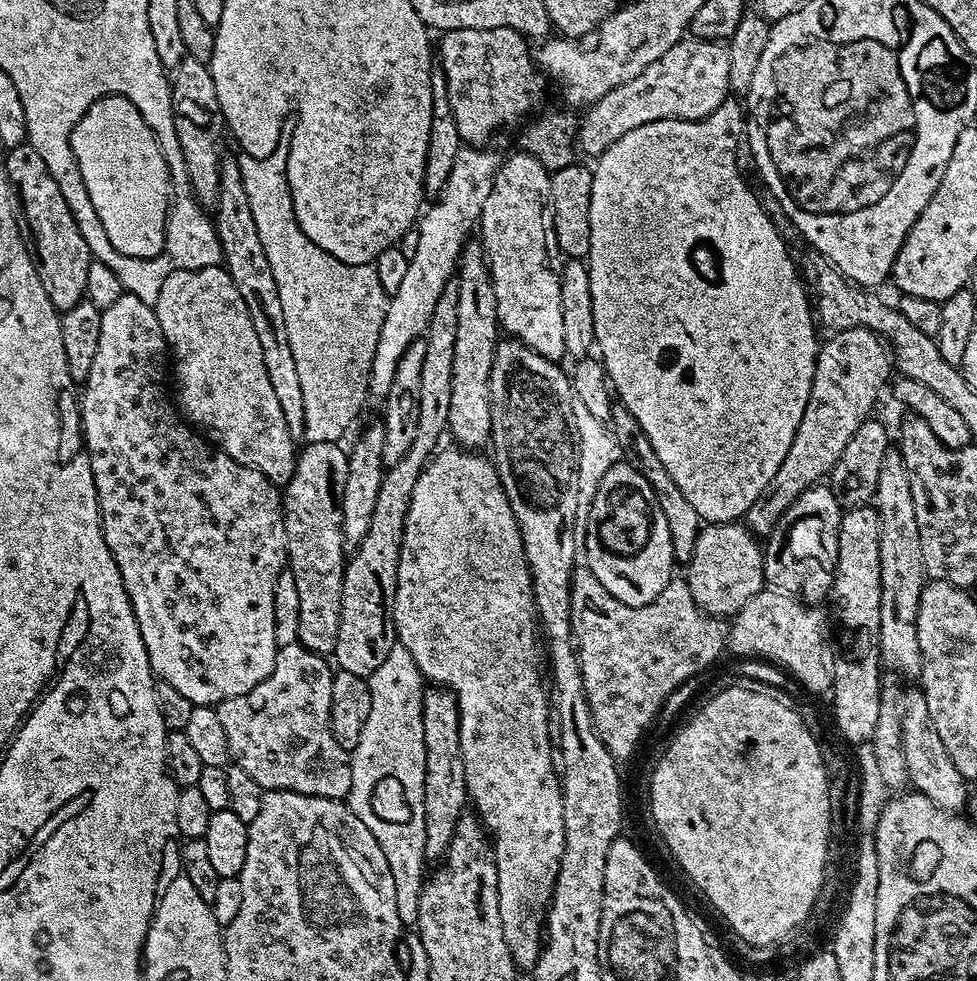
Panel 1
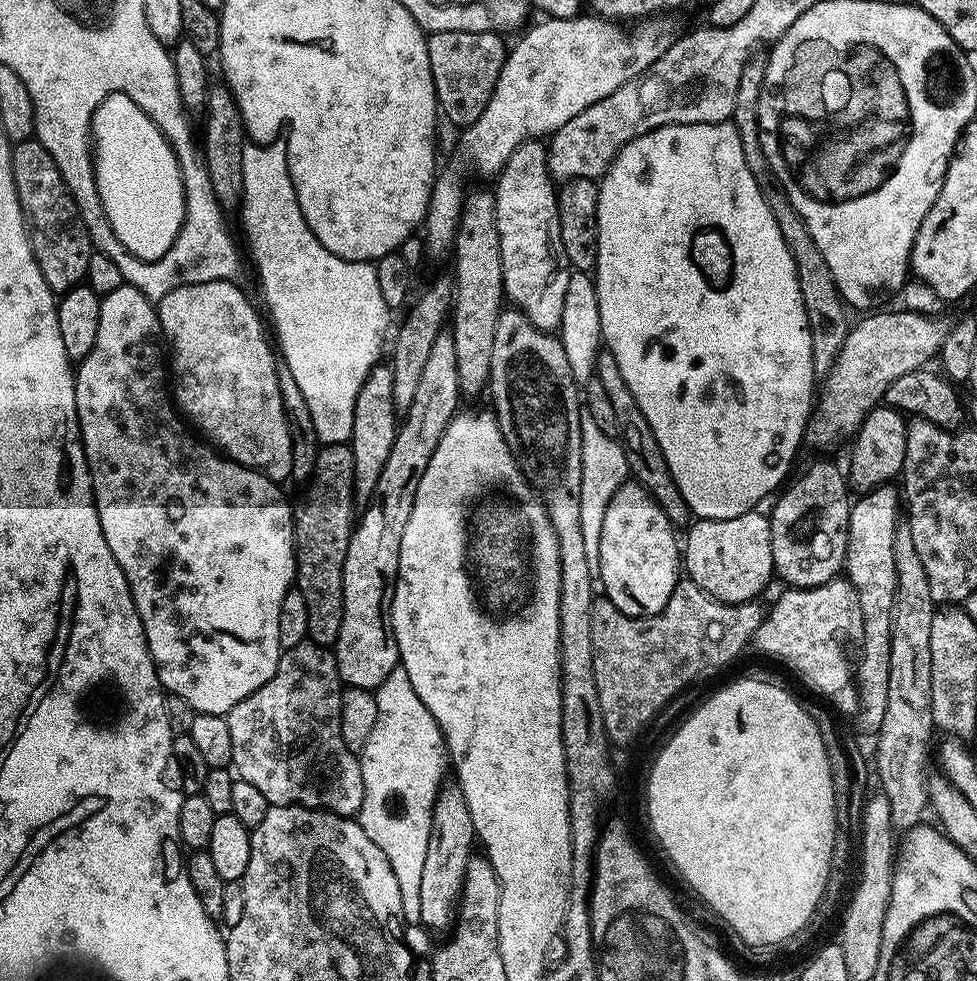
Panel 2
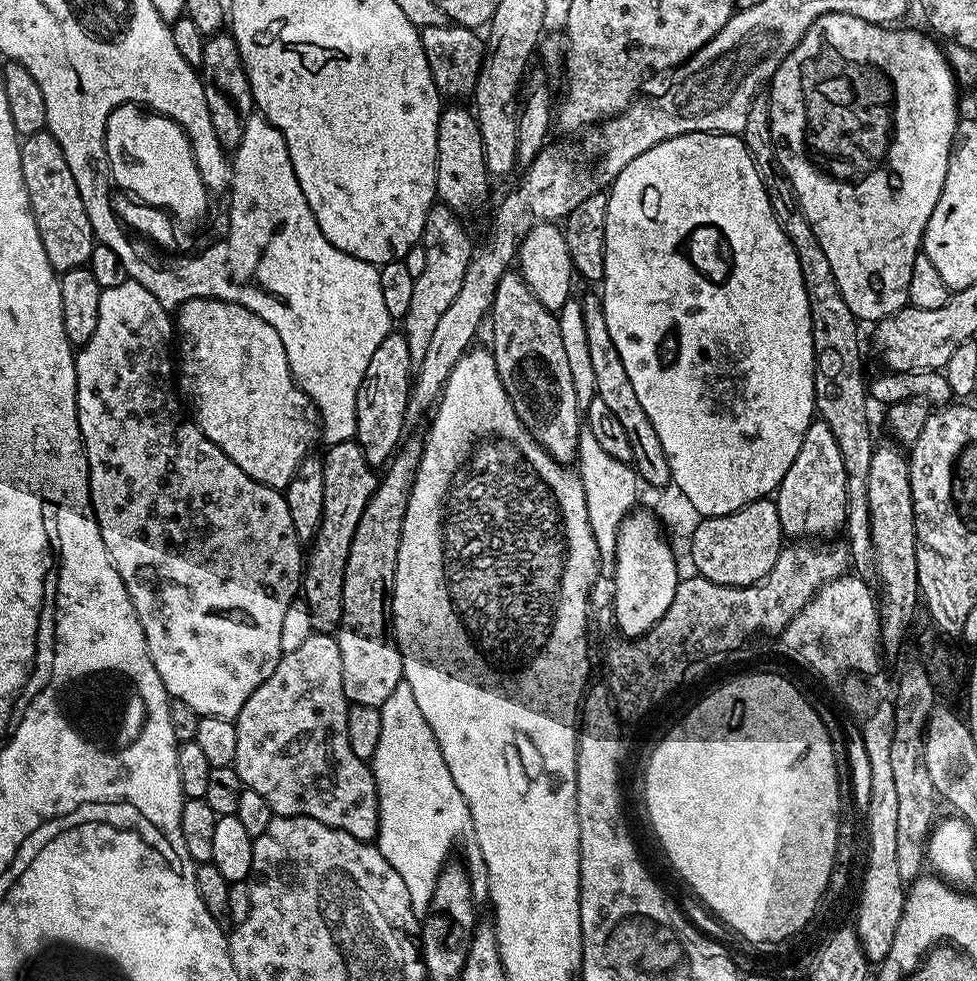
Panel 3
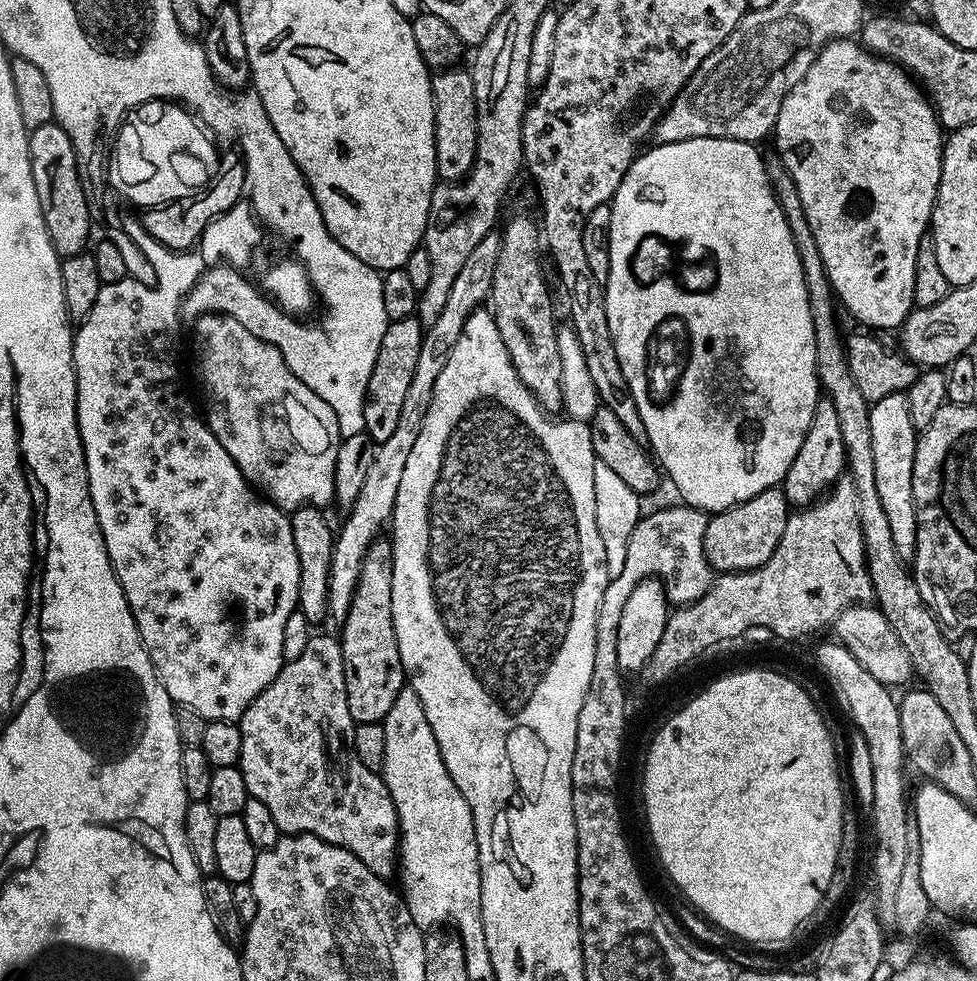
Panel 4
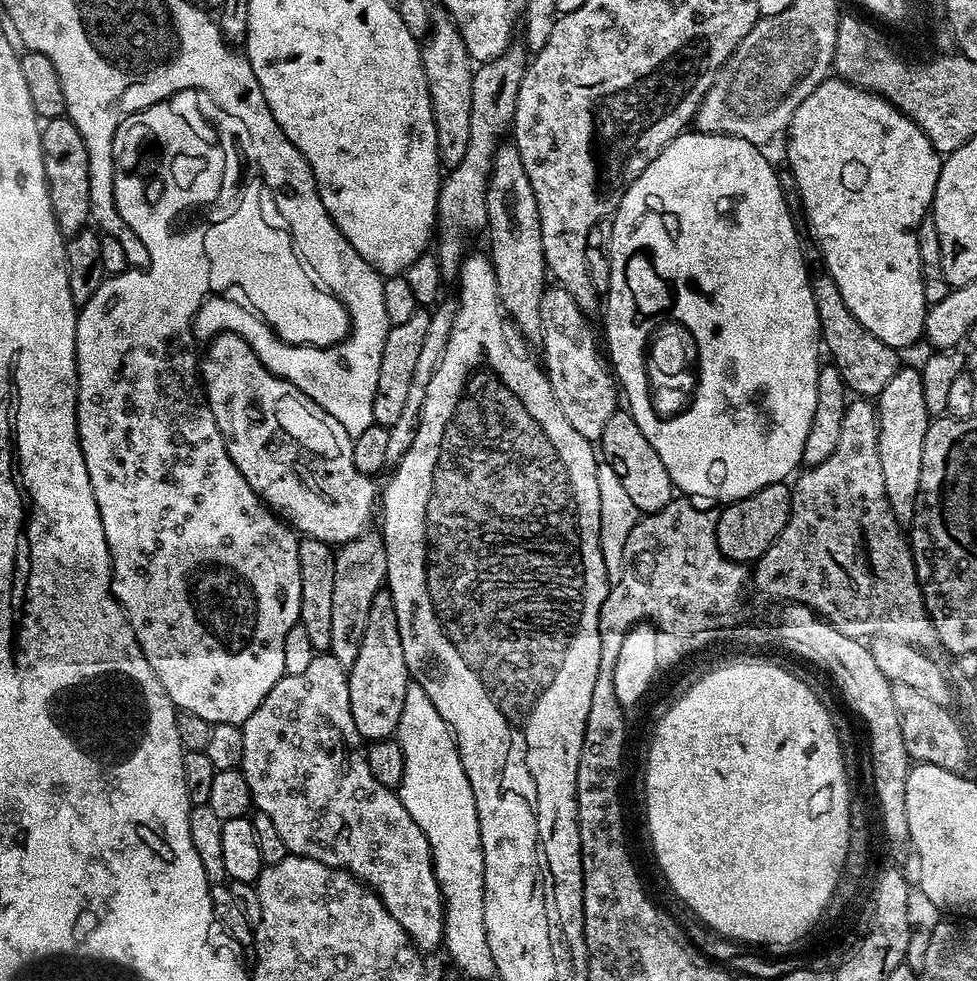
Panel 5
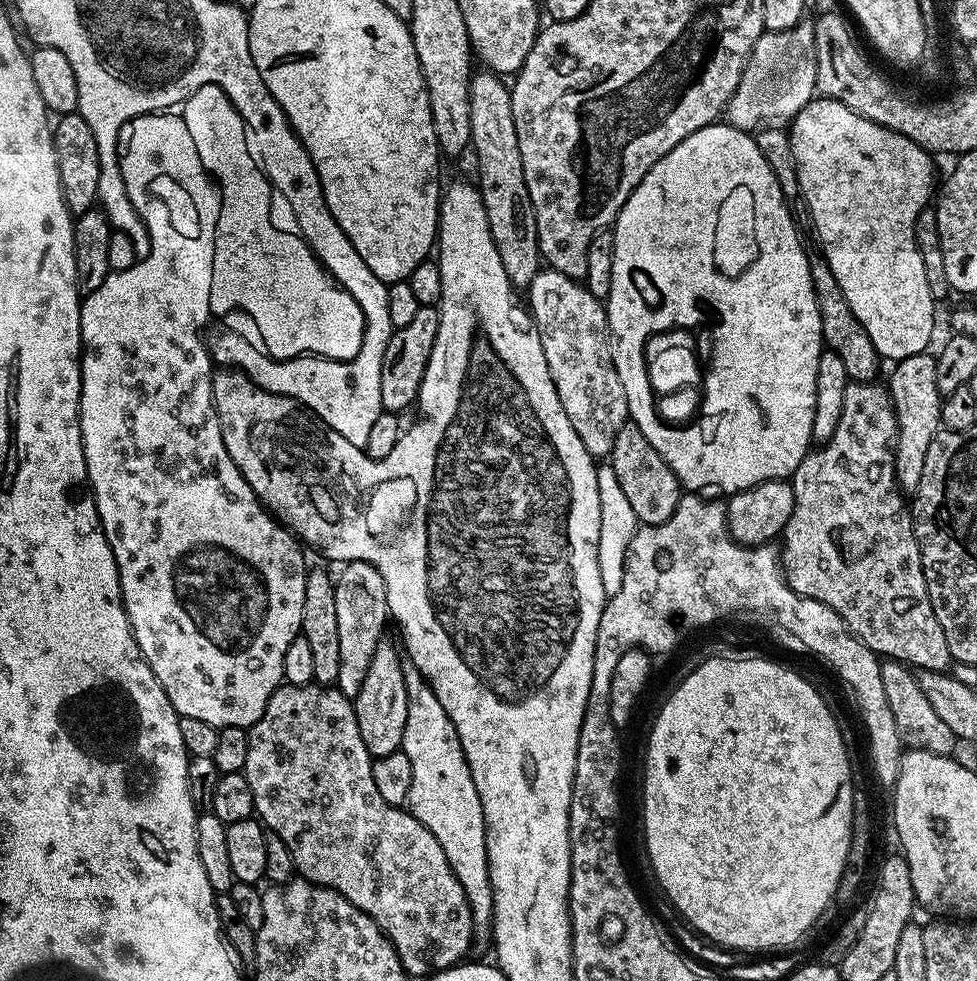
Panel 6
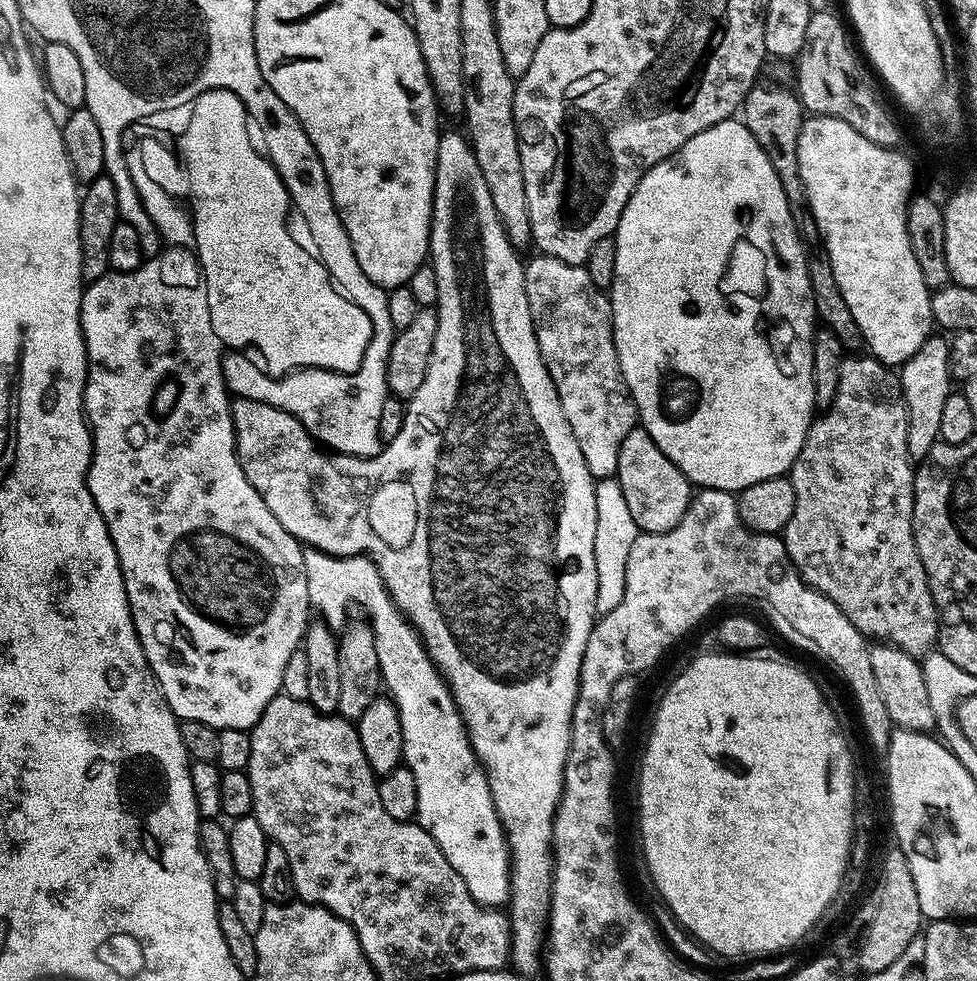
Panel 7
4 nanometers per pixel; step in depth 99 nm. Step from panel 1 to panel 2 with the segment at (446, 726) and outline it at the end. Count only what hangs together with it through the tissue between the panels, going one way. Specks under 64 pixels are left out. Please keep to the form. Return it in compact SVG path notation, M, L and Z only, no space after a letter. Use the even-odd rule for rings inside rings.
M456 786L448 787L441 787L436 805L432 808L432 845L428 848L426 866L418 889L421 922L436 932L445 933L458 919L458 909L464 895L464 880L468 877L468 863L474 858L472 843L475 845L478 840L474 818L468 809L464 792Z

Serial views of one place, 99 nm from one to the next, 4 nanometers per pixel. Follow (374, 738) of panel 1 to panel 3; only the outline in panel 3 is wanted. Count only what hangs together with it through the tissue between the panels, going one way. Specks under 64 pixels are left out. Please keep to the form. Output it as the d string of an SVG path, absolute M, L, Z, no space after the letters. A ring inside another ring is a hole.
M403 682L394 686L394 694L386 698L379 710L382 734L370 761L380 807L380 825L374 843L386 862L402 874L402 882L406 882L410 893L410 906L420 918L427 913L436 880L449 863L452 847L472 832L472 819L462 790L450 778L438 738L434 738L430 722L426 722L418 707L414 690Z

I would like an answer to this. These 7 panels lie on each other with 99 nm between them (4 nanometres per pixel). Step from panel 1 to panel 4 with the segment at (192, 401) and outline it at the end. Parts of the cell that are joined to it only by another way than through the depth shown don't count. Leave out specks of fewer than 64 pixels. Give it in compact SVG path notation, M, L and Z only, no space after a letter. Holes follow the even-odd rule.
M208 312L194 322L194 328L196 328L197 336L196 368L200 371L200 384L204 387L205 398L208 399L206 423L214 434L214 438L218 438L218 442L222 442L226 454L230 454L230 458L234 458L241 474L248 479L253 488L263 493L277 508L284 509L285 513L291 514L301 506L323 509L324 504L329 503L331 505L336 494L334 490L334 466L342 439L338 430L338 418L334 414L334 410L330 410L330 406L326 406L326 402L322 402L322 398L318 398L318 394L314 394L314 390L310 390L310 386L303 384L292 373L290 366L286 366L286 358L282 358L282 354L273 344L258 338L258 334L250 334L250 330L246 330L246 326L242 326L242 322L238 322L238 318L228 316L224 312Z

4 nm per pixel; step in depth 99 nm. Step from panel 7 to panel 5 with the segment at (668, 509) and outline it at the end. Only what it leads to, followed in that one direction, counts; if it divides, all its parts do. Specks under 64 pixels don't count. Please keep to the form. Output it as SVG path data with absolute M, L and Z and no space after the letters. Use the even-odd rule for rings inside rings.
M618 410L610 414L598 441L598 452L603 463L610 465L614 474L622 478L626 495L631 498L636 509L642 514L662 510L662 506L666 506L674 499L674 485L670 474L666 466L662 466L662 458L658 458L658 450L650 446L638 422L634 422L631 412Z

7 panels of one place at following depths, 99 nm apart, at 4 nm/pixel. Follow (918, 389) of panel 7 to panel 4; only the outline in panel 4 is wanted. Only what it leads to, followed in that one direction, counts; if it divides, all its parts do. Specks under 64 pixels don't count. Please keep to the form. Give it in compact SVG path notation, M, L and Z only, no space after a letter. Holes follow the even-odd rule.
M903 392L890 394L890 398L882 398L877 404L869 407L868 413L870 414L870 446L874 446L874 486L878 486L878 499L882 501L882 510L886 510L886 519L890 522L894 550L898 550L901 560L908 562L916 554L916 507L912 501L912 483L918 430L910 418L908 397Z

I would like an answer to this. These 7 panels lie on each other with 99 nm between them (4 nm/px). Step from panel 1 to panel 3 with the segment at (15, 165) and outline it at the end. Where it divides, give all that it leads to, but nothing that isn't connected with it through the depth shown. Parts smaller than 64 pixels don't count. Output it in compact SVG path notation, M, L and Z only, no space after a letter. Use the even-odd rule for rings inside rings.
M47 130L30 134L20 141L20 161L28 205L32 208L50 266L57 273L85 267L92 253L94 237L90 218L86 218L86 206L82 206L82 194L78 194L78 185L74 182L74 174L70 174L70 166L66 166L62 148Z

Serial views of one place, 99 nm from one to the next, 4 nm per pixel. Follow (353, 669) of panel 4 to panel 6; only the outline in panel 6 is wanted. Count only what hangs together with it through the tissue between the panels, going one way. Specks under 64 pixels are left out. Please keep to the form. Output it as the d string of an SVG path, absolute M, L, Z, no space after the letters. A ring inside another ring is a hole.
M388 638L380 639L374 650L374 658L370 658L370 670L366 670L362 690L358 690L354 698L358 734L362 734L362 742L366 742L366 750L374 758L399 752L404 743L408 695L404 677L405 663L402 661L401 649L397 645L396 648Z

